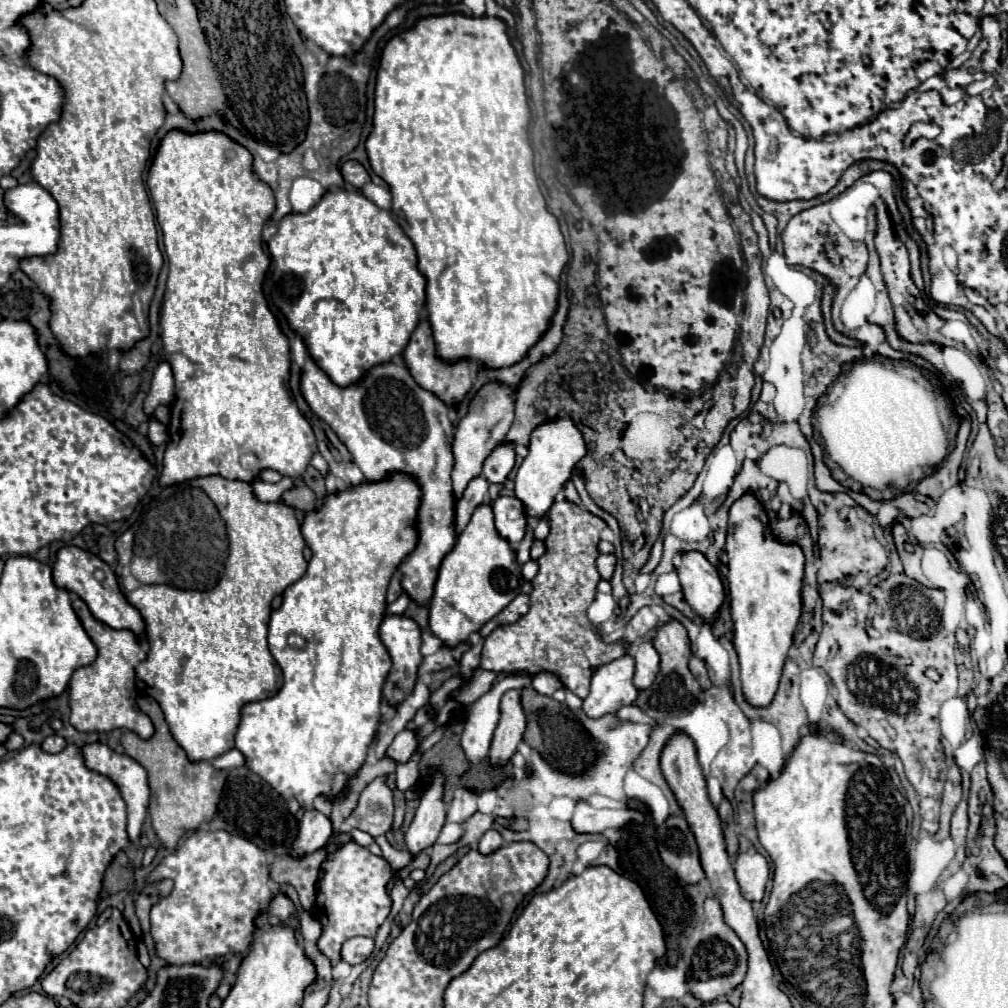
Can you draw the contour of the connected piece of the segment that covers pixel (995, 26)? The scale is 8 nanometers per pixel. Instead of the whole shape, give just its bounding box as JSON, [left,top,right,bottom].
[947,18,1003,86]

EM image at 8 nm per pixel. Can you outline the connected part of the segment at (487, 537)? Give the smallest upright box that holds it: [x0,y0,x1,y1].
[429,504,525,648]

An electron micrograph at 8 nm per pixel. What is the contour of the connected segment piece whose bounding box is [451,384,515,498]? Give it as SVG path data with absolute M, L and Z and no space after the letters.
M489 384L479 394L473 398L469 406L469 414L461 420L461 424L455 428L455 438L453 438L453 456L455 456L455 466L451 472L453 478L453 492L455 498L465 492L465 484L473 480L473 476L481 476L481 466L489 452L497 448L497 444L503 442L505 434L509 432L509 426L513 422L513 406L515 406L515 392L507 386L501 384Z

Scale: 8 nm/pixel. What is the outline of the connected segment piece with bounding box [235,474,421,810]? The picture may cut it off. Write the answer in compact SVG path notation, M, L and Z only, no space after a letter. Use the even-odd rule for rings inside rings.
M393 474L391 480L383 480L383 482L369 482L369 484L361 484L357 488L351 490L343 490L337 494L331 494L325 498L325 504L321 508L317 508L311 514L305 514L301 532L303 538L307 542L307 546L313 552L313 558L309 560L309 568L305 572L305 576L301 580L297 580L295 584L291 584L285 594L283 594L283 604L281 608L273 611L270 617L268 628L268 645L270 652L275 656L275 661L283 668L283 686L281 690L261 702L251 702L241 710L241 724L239 730L235 734L235 746L237 750L241 750L241 754L245 756L245 766L255 772L257 776L261 776L267 784L271 784L271 788L275 792L279 792L279 796L283 798L295 798L301 806L301 810L311 810L313 808L313 800L317 796L327 796L329 800L345 800L347 796L347 786L351 782L351 778L359 772L359 768L363 766L365 758L367 758L367 748L373 742L373 736L377 732L377 726L381 722L381 690L385 684L385 678L391 670L391 658L387 648L381 644L379 640L379 624L385 616L385 594L387 594L387 586L389 586L389 578L395 572L395 568L409 556L409 552L413 552L415 544L417 544L417 528L415 528L415 520L417 520L417 508L419 508L419 498L421 498L421 488L419 484L405 474ZM291 634L297 636L305 636L305 648L293 648L289 646L287 638Z

